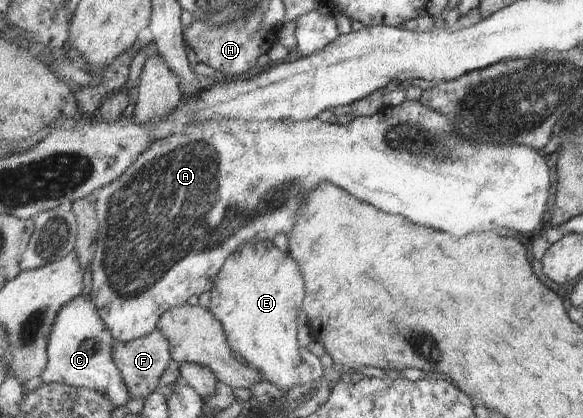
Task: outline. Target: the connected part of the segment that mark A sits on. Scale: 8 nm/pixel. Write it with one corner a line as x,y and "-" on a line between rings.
406,98
395,107
382,107
370,116
355,118
349,124
328,123
314,117
307,121
247,121
246,119
222,119
216,123
193,125
183,129
176,135
161,139
140,155
133,165
118,180
96,191
97,217
100,221
100,232
97,238
98,249
93,258
91,297
97,306
102,320
113,333
113,338
121,343
129,343
148,336
158,326
161,316
171,308
185,305
188,298
200,296
214,288
215,280
222,270
226,259
236,252
243,244
253,240
271,241
284,234
288,236
293,231
297,221
297,212
305,203
306,194
312,192
322,182
338,184
346,188
352,196
366,200
366,204
374,204
374,208
382,208
382,212
406,216
406,220
414,220
414,224
422,224
434,230
448,232
450,236
464,236
468,232
490,232
496,228
507,228
512,235
532,234
532,230
542,220
548,202
550,188
549,168
540,156
540,152
532,147
521,144
473,143
466,137
455,135
451,120
446,114
428,108
418,101
408,101

